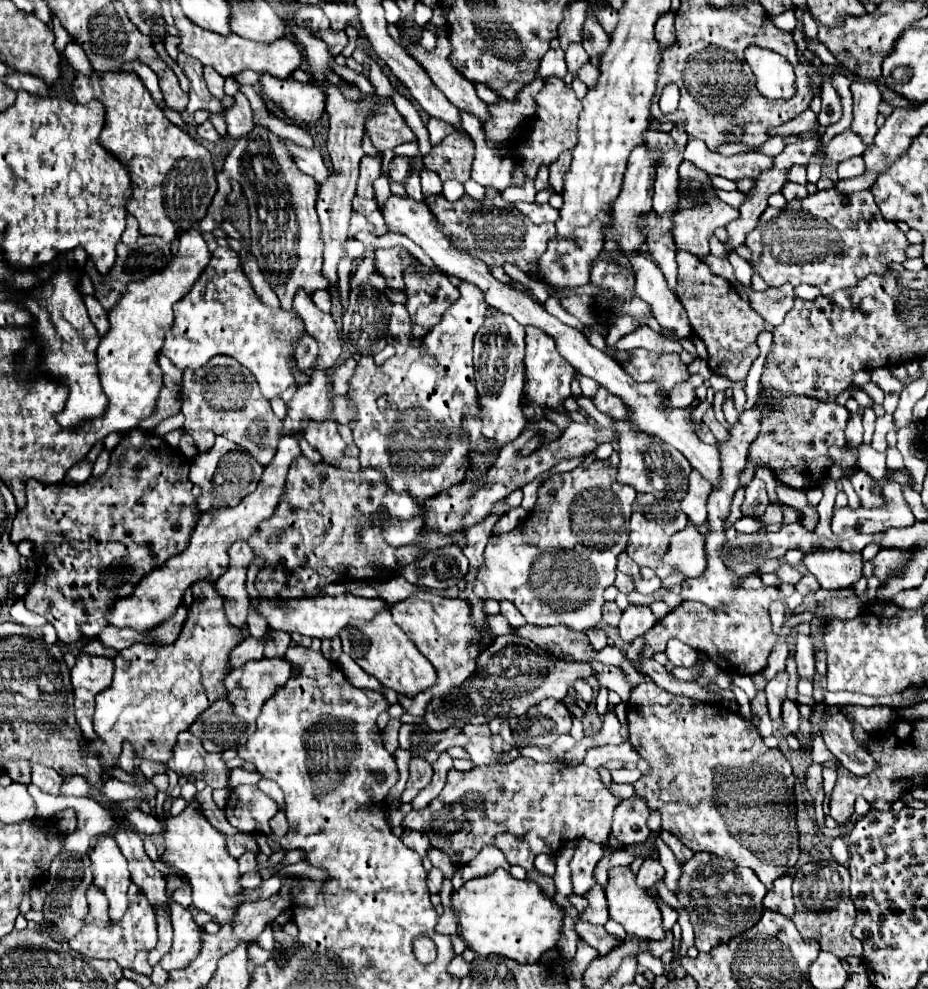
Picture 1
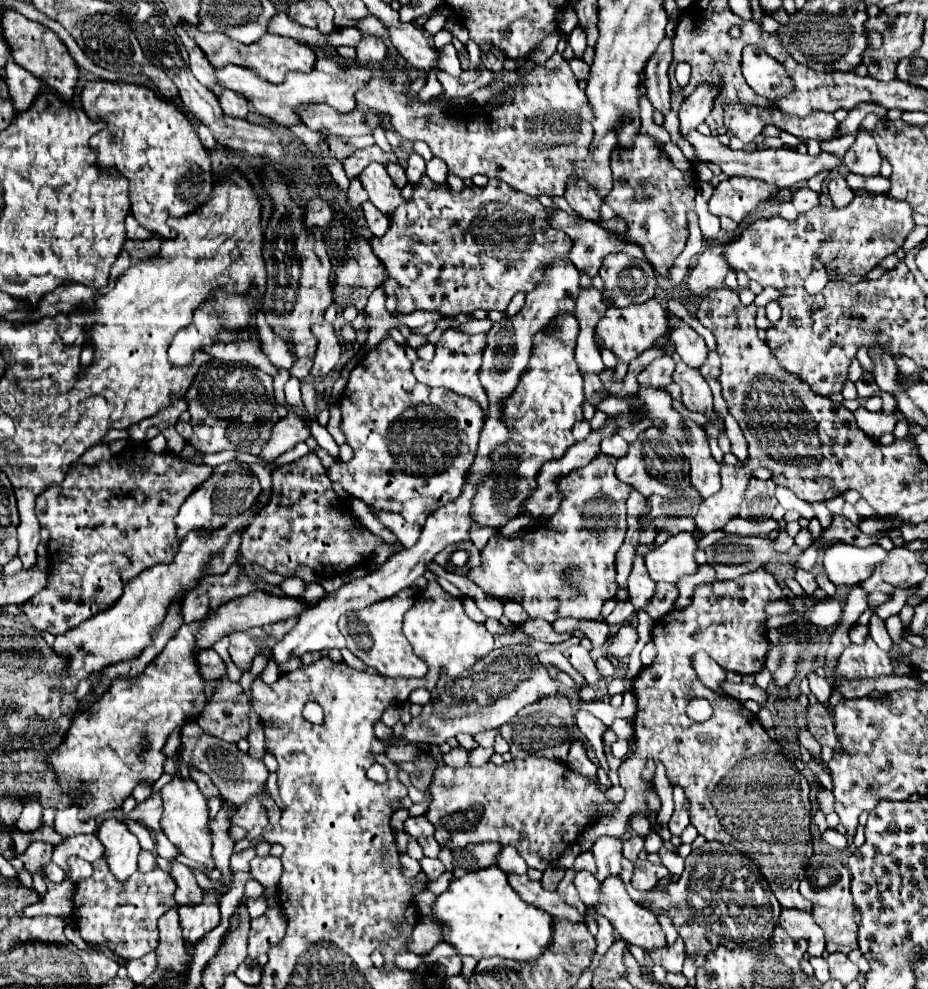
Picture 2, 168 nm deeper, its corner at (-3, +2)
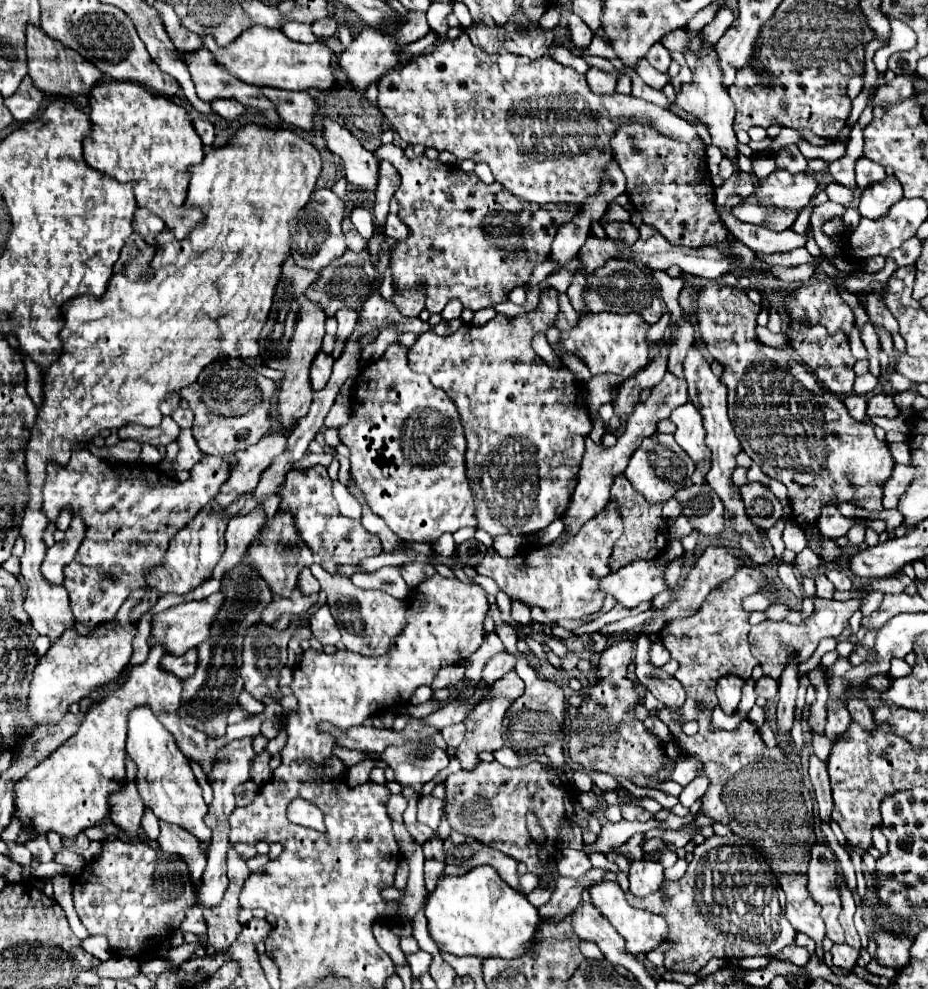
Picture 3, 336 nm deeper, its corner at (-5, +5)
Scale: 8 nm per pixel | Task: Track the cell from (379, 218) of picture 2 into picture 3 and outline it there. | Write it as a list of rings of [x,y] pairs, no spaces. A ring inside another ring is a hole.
[[[389,215],[387,217],[387,223],[385,223],[385,237],[393,237],[397,241],[403,241],[407,239],[409,231],[407,231],[407,225],[397,217],[397,215]]]

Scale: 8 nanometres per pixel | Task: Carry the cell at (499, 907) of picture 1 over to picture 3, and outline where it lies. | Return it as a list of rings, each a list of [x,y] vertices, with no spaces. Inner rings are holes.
[[[481,865],[471,869],[467,875],[451,877],[445,875],[437,881],[437,887],[433,893],[427,895],[425,901],[425,917],[431,939],[437,943],[441,951],[453,953],[453,955],[475,955],[481,959],[487,957],[521,957],[525,949],[529,949],[529,941],[533,941],[533,933],[539,925],[539,913],[537,909],[527,901],[523,893],[517,893],[513,887],[505,885],[489,865]]]

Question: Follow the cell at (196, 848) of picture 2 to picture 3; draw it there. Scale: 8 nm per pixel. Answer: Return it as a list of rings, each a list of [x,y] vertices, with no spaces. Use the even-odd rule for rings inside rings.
[[[141,705],[141,707],[131,709],[129,711],[129,723],[127,725],[129,725],[127,727],[127,753],[137,763],[137,781],[139,781],[141,787],[145,787],[145,793],[143,793],[145,805],[159,819],[163,819],[167,823],[177,823],[179,827],[183,827],[189,833],[193,833],[199,841],[203,841],[205,845],[209,845],[211,843],[211,829],[203,821],[203,817],[207,815],[207,803],[201,797],[201,787],[197,785],[197,781],[195,781],[195,777],[191,773],[191,767],[189,767],[187,757],[177,747],[175,737],[159,723],[159,719],[153,715],[153,711],[151,711],[149,705]]]

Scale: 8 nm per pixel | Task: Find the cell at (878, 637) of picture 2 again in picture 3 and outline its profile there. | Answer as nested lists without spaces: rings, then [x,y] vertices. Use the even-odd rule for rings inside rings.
[[[893,659],[891,661],[891,671],[889,675],[893,679],[899,679],[899,677],[907,677],[911,673],[911,665],[905,661],[905,659]]]

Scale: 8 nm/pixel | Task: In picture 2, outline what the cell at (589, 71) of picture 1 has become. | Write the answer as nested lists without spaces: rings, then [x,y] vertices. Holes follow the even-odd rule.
[[[571,58],[571,60],[569,60],[569,66],[571,66],[571,70],[575,72],[575,76],[577,76],[579,80],[587,80],[587,76],[589,76],[589,64],[585,64],[585,62],[579,60],[579,58]]]

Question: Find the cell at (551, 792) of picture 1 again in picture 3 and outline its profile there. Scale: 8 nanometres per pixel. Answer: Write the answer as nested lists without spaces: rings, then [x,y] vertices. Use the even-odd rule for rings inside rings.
[[[497,761],[479,763],[477,769],[473,771],[451,773],[445,781],[445,789],[447,789],[445,813],[449,825],[455,831],[463,835],[473,835],[479,843],[493,847],[519,863],[525,863],[529,873],[541,875],[543,865],[541,861],[537,861],[537,845],[533,845],[533,841],[529,839],[525,815],[529,811],[537,813],[541,827],[549,837],[549,845],[545,845],[545,849],[557,851],[555,837],[559,829],[567,823],[563,807],[563,797],[567,795],[567,789],[551,785],[549,773],[539,763],[529,763],[517,769],[505,767]]]

